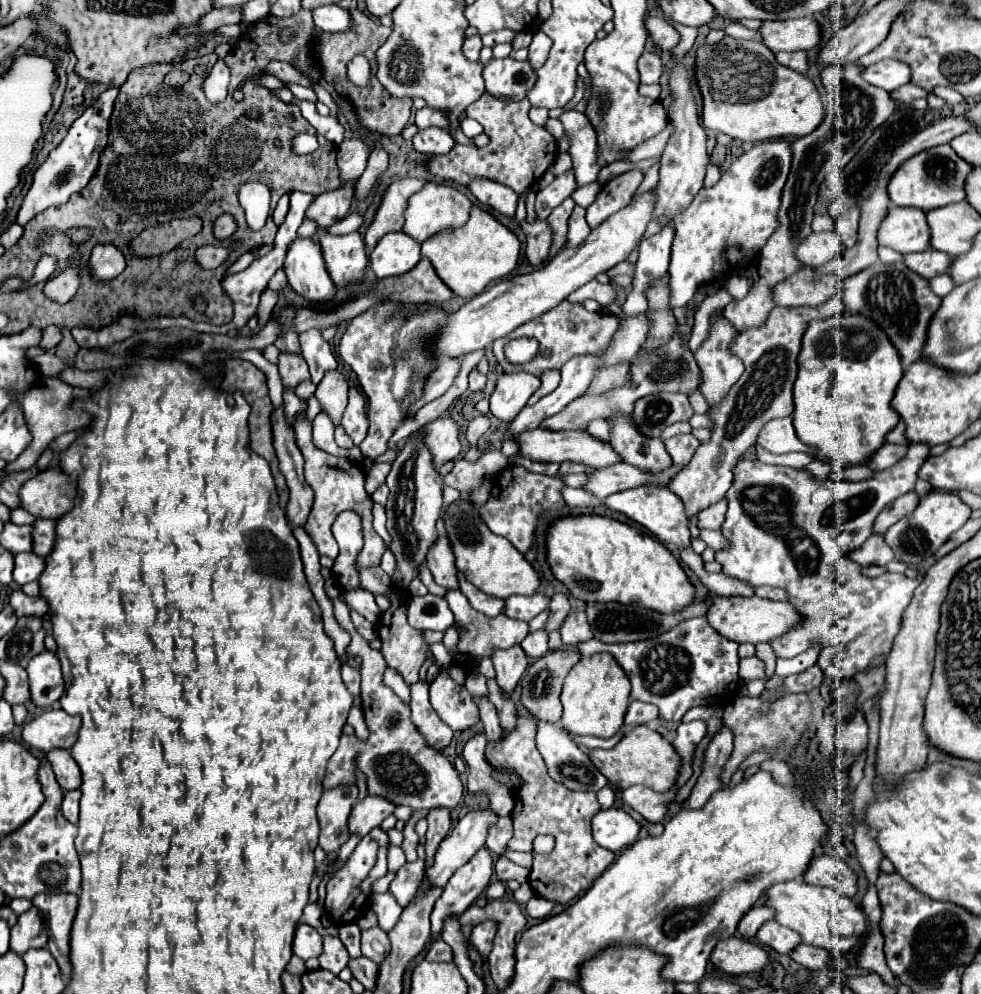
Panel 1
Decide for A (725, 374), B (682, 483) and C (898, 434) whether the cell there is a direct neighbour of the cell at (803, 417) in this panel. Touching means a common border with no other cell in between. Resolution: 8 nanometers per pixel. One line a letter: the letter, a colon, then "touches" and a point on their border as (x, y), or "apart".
A: apart
B: touches (800, 351)
C: touches (891, 430)

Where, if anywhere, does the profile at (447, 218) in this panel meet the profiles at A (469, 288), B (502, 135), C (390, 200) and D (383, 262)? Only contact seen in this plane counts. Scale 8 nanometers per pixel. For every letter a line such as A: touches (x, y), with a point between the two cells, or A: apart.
A: touches (450, 227)
B: touches (443, 182)
C: touches (407, 203)
D: touches (411, 236)

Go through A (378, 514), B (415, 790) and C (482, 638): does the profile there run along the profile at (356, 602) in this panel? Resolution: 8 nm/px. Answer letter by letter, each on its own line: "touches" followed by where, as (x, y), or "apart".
A: apart
B: touches (345, 602)
C: apart

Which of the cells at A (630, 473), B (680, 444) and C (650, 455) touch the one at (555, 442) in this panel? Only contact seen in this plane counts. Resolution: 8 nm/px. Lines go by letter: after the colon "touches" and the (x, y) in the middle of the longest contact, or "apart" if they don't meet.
A: touches (605, 466)
B: apart
C: touches (616, 451)

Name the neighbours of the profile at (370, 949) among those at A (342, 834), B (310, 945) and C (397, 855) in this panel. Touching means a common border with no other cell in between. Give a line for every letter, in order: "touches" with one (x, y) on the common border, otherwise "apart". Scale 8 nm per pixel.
A: apart
B: apart
C: apart

